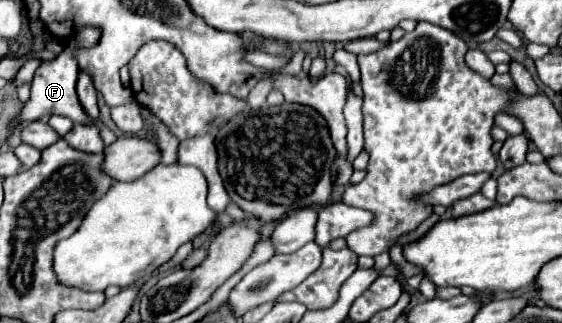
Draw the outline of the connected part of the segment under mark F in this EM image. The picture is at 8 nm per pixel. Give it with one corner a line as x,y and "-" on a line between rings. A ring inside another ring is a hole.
66,48
56,60
52,62
42,62
40,68
34,74
34,80
30,84
32,88
32,96
28,100
28,104
22,108
20,116
18,116
18,124
22,122
32,122
38,120
44,114
58,114
58,116
66,116
72,122
88,122
88,116
80,110
80,102
78,102
78,94
76,94
76,80
78,80
78,64
70,54
70,48

